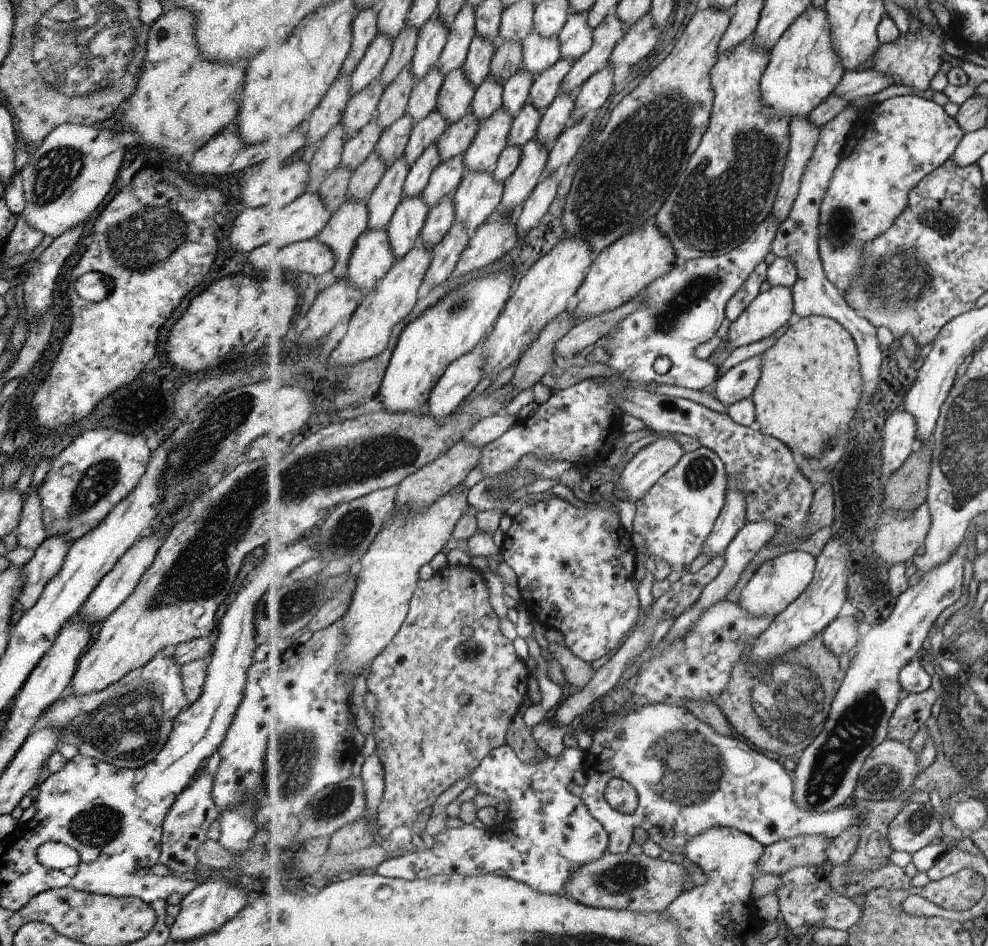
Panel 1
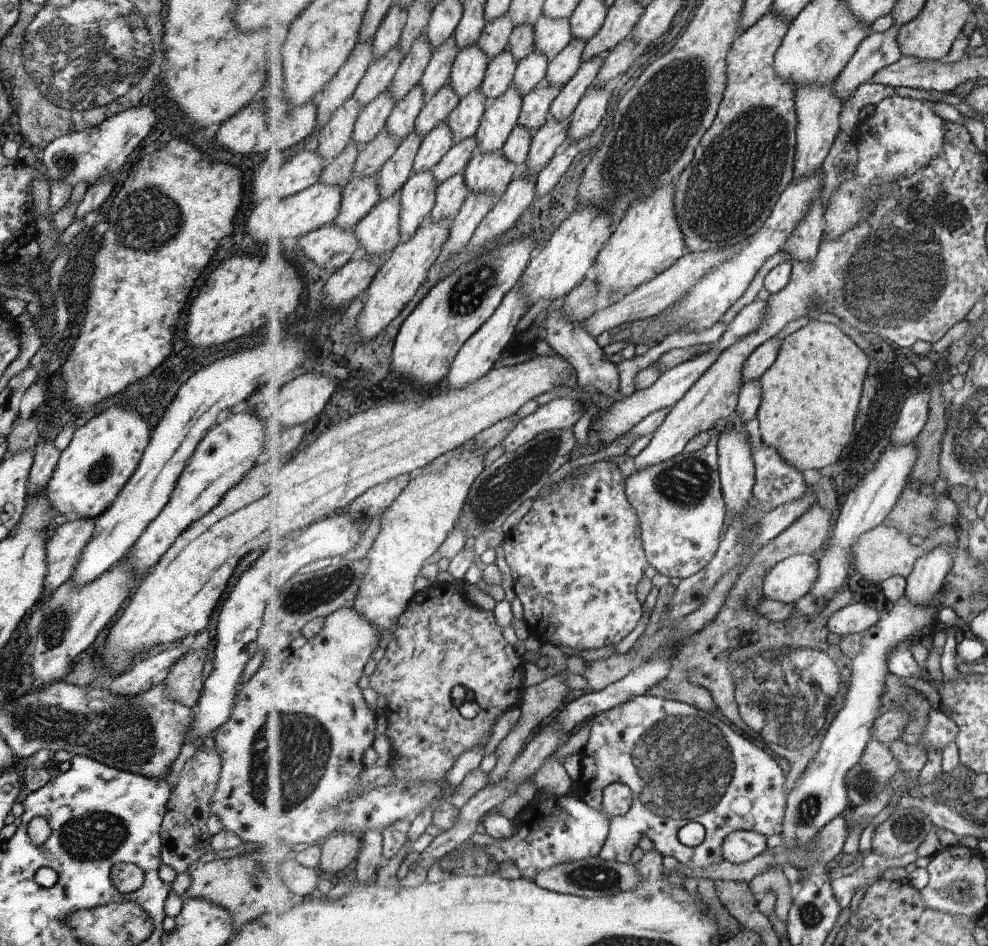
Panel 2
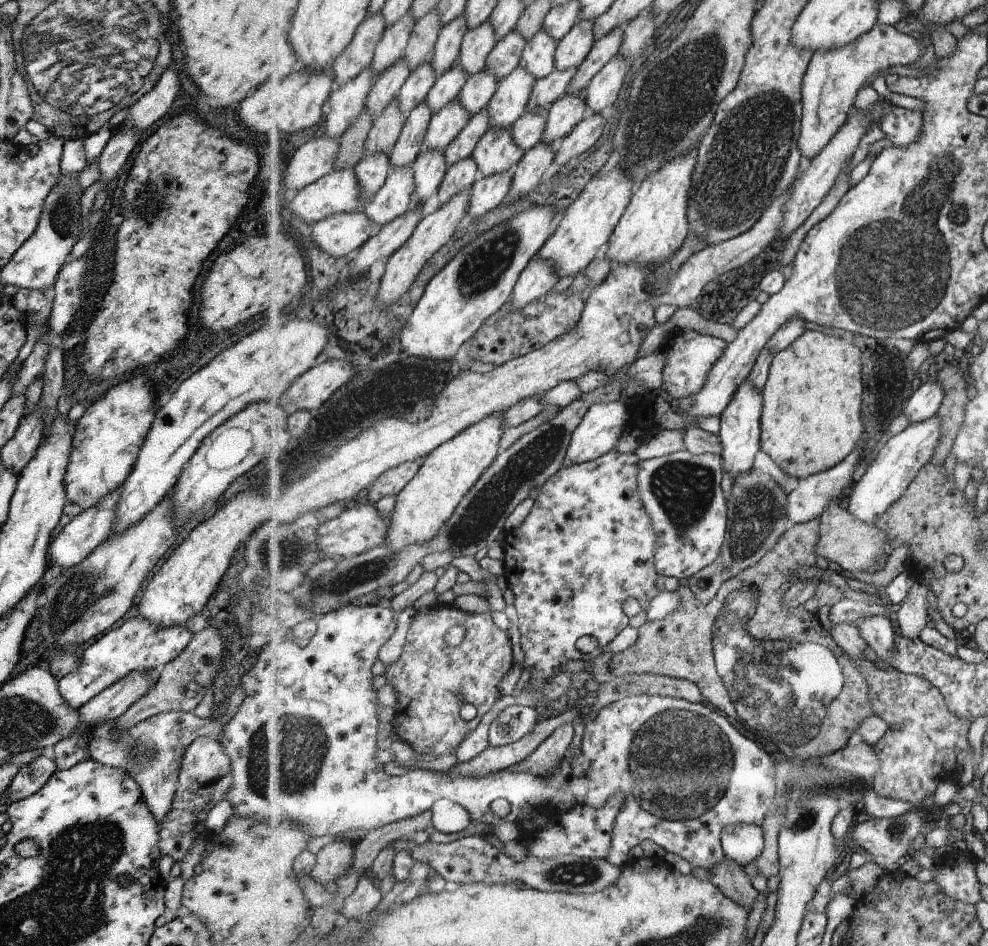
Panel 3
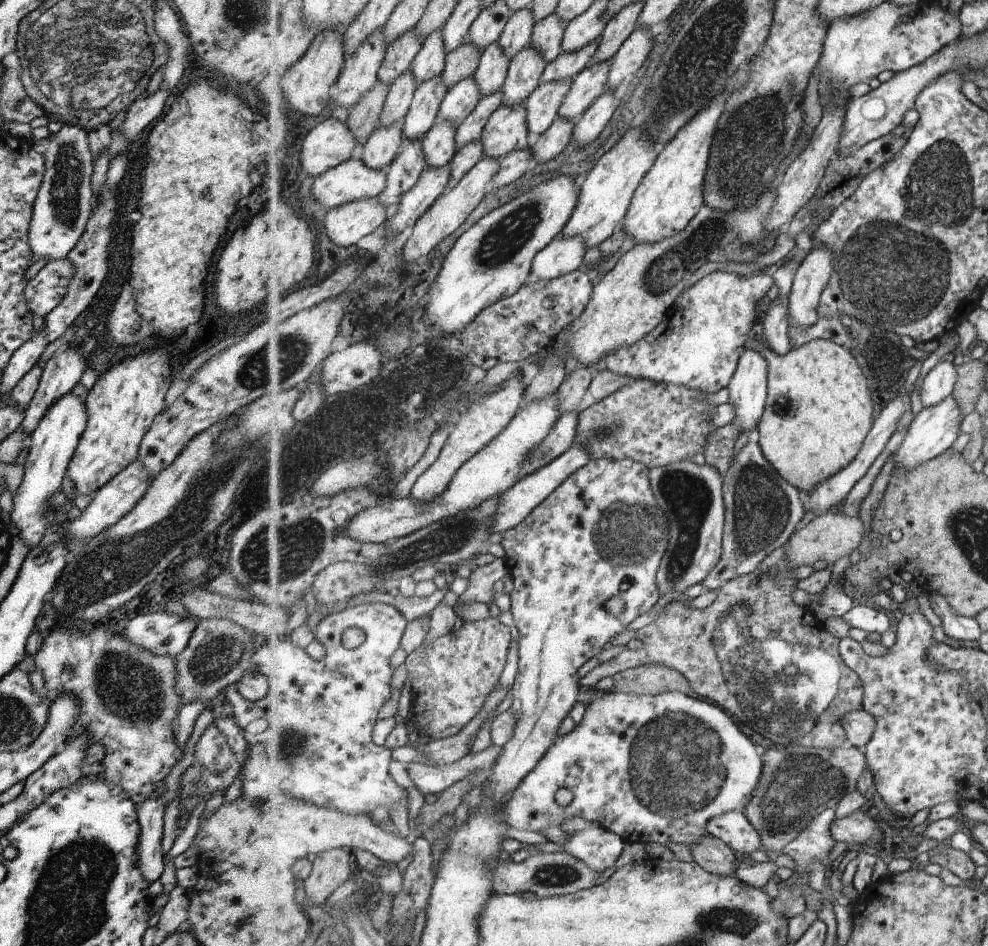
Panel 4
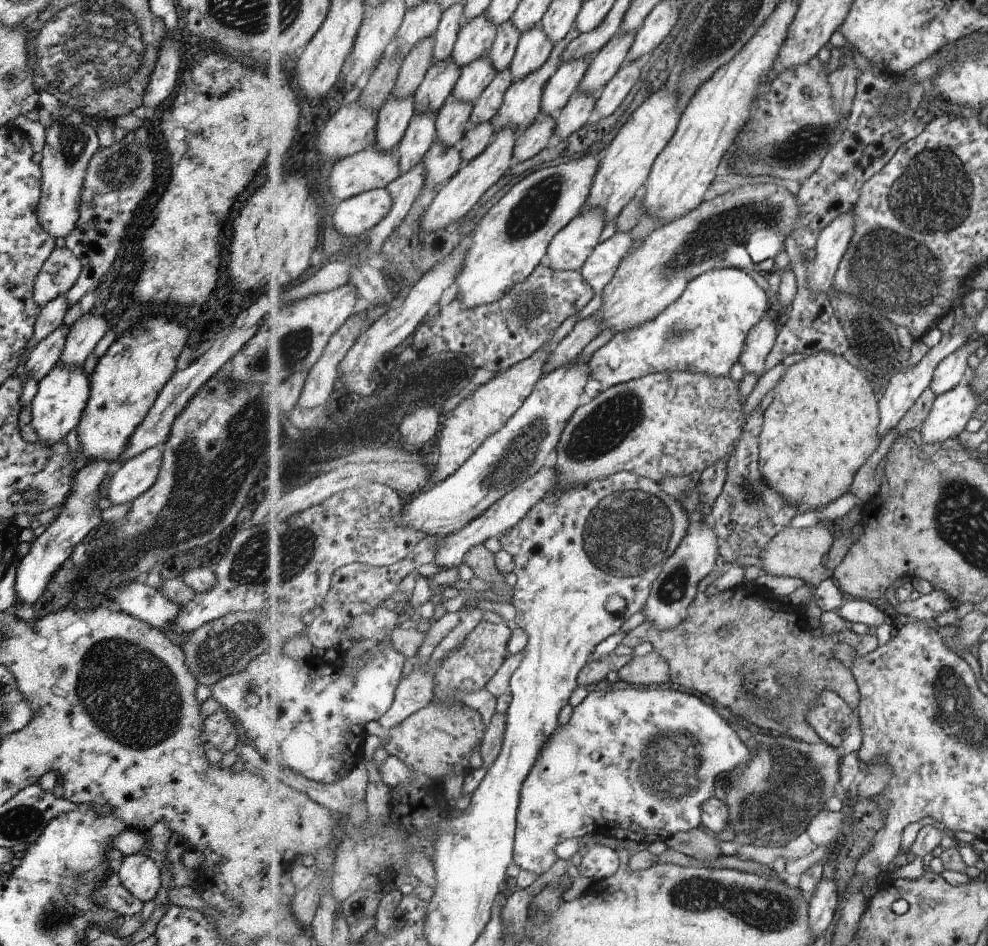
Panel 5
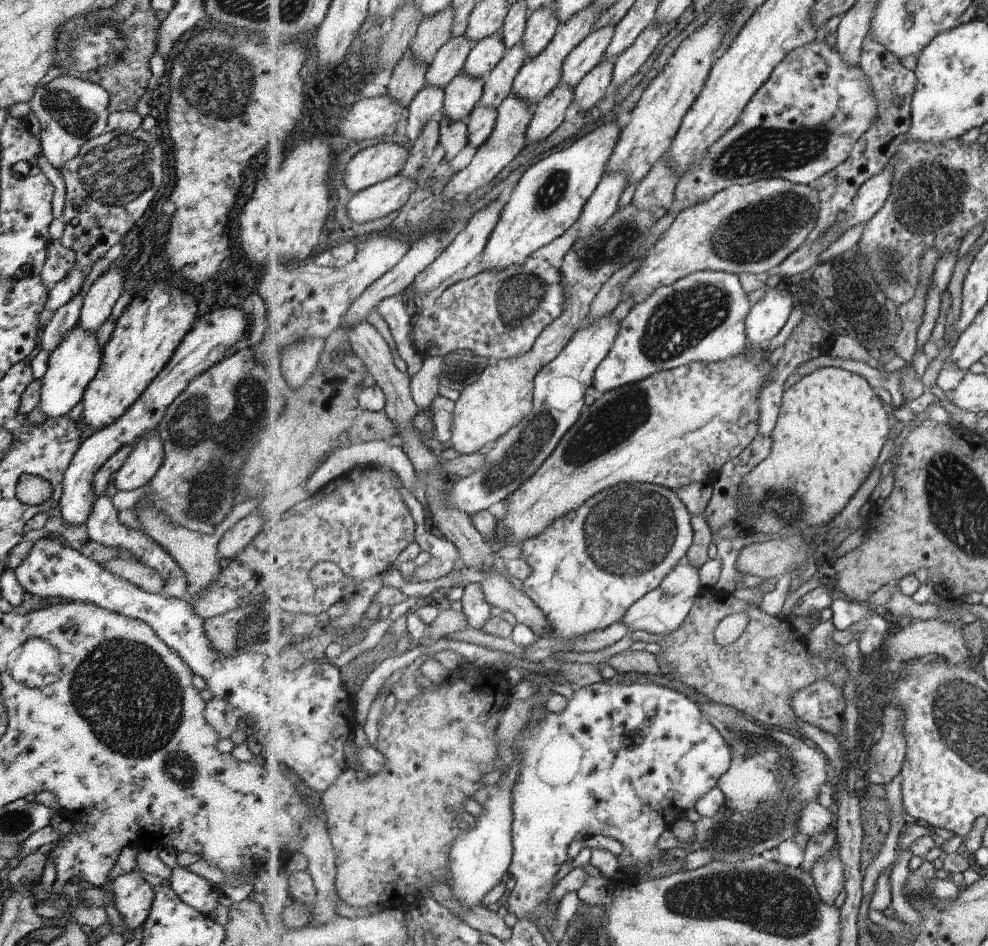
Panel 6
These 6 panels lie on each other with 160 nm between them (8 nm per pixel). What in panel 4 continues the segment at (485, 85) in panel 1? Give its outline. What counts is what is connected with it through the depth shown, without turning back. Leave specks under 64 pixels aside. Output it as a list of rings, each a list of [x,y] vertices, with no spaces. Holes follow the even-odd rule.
[[[533,5],[512,13],[512,17],[498,40],[503,50],[508,54],[510,62],[523,48],[530,46],[535,23]]]

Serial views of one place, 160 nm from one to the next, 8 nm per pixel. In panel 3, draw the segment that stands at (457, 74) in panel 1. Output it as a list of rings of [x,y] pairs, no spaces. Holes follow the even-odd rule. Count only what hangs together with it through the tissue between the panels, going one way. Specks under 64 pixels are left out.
[[[491,22],[481,24],[475,30],[468,30],[462,41],[458,65],[469,72],[469,76],[479,74],[487,67],[487,58],[498,44],[495,28]]]

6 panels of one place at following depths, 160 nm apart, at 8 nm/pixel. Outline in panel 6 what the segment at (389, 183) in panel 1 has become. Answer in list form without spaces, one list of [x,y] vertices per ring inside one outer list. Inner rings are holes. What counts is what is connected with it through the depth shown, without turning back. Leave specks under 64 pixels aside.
[[[467,34],[453,37],[439,50],[437,58],[429,65],[427,85],[445,88],[461,71],[476,43]]]

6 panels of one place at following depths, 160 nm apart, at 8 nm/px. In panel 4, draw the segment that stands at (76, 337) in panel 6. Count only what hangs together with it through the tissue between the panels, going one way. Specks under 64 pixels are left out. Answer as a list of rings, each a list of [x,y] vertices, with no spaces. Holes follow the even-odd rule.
[[[65,393],[47,407],[45,414],[30,432],[31,444],[23,465],[22,482],[16,494],[11,495],[13,507],[9,514],[11,522],[19,529],[16,536],[23,540],[29,549],[36,546],[37,541],[45,534],[48,523],[41,514],[44,510],[51,509],[48,498],[61,488],[60,480],[65,475],[68,462],[83,432],[85,416],[84,403],[72,393]]]

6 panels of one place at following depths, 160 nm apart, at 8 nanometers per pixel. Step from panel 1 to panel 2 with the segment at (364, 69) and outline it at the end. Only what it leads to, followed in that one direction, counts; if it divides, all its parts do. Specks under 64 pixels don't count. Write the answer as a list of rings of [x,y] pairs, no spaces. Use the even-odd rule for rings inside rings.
[[[395,2],[373,38],[373,62],[384,57],[393,47],[399,44],[409,17],[410,9]]]

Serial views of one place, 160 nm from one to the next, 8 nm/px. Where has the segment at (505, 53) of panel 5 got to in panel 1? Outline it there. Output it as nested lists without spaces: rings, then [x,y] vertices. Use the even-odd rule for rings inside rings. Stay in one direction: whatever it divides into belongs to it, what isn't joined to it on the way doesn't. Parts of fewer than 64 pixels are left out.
[[[469,110],[461,120],[449,124],[437,142],[442,162],[457,155],[464,155],[473,144],[479,129],[480,120],[472,110]]]

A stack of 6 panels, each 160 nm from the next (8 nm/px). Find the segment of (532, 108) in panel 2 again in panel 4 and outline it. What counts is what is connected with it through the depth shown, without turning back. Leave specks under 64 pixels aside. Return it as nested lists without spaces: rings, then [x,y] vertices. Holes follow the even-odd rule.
[[[599,40],[590,42],[575,52],[562,52],[553,62],[548,63],[545,72],[541,75],[540,84],[575,79],[589,66],[598,46]]]

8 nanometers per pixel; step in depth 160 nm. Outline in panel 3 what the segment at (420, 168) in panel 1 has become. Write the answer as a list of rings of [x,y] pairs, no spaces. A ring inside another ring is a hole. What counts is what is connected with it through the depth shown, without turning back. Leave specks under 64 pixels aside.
[[[453,100],[449,106],[439,110],[432,117],[429,131],[424,143],[425,148],[439,148],[446,151],[453,140],[469,125],[469,112],[461,104],[461,100]]]

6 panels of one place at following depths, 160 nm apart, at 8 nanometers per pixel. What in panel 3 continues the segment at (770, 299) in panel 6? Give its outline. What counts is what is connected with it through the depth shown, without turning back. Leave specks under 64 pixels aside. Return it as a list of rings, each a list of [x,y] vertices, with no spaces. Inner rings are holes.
[[[750,375],[747,380],[740,384],[735,396],[729,406],[723,411],[720,417],[720,437],[724,446],[721,454],[724,460],[725,471],[728,471],[733,482],[741,473],[753,469],[753,462],[757,452],[762,450],[760,438],[762,435],[761,419],[764,414],[764,394],[753,382]]]

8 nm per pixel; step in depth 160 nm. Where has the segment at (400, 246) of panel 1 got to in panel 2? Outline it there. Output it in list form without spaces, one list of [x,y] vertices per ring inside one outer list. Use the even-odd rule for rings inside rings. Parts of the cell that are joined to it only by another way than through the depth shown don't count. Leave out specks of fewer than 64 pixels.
[[[433,171],[414,173],[402,188],[400,232],[410,238],[416,234],[425,218],[432,214],[439,182]]]

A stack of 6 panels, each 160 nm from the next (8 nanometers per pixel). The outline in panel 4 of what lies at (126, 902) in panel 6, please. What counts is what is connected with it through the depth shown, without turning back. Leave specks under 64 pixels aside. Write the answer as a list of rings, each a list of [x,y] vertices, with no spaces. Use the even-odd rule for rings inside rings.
[[[147,799],[135,805],[138,824],[136,867],[141,876],[151,884],[158,880],[162,870],[161,829],[163,826],[163,799]]]

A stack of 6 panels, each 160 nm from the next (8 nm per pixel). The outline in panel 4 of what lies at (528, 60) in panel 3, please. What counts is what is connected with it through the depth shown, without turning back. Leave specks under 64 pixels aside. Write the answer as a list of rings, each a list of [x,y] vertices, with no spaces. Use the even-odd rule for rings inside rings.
[[[557,12],[535,23],[531,47],[536,48],[547,60],[553,62],[562,52],[564,20]]]

